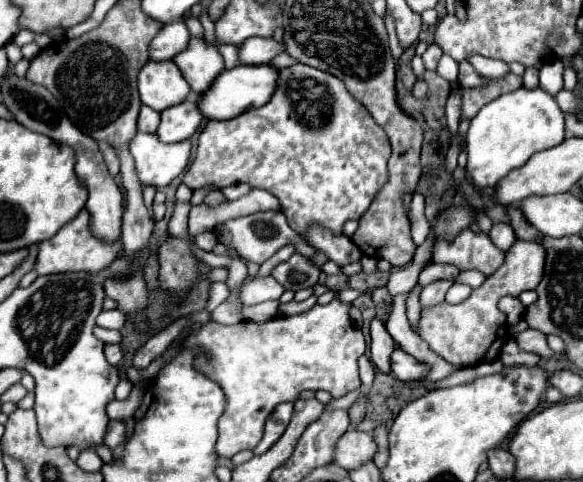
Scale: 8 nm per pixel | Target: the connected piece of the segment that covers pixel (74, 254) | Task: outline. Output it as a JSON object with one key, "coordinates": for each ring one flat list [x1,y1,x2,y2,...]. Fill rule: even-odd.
{"coordinates":[[81,210,71,222,67,222,53,238,39,242,37,244,39,254,35,262,35,270,39,276,47,274,67,274,67,272,89,272,89,274,99,274,105,268,111,266,111,262,117,258,117,252,123,248,121,242,117,246,103,246,89,234,89,214,87,210]]}

